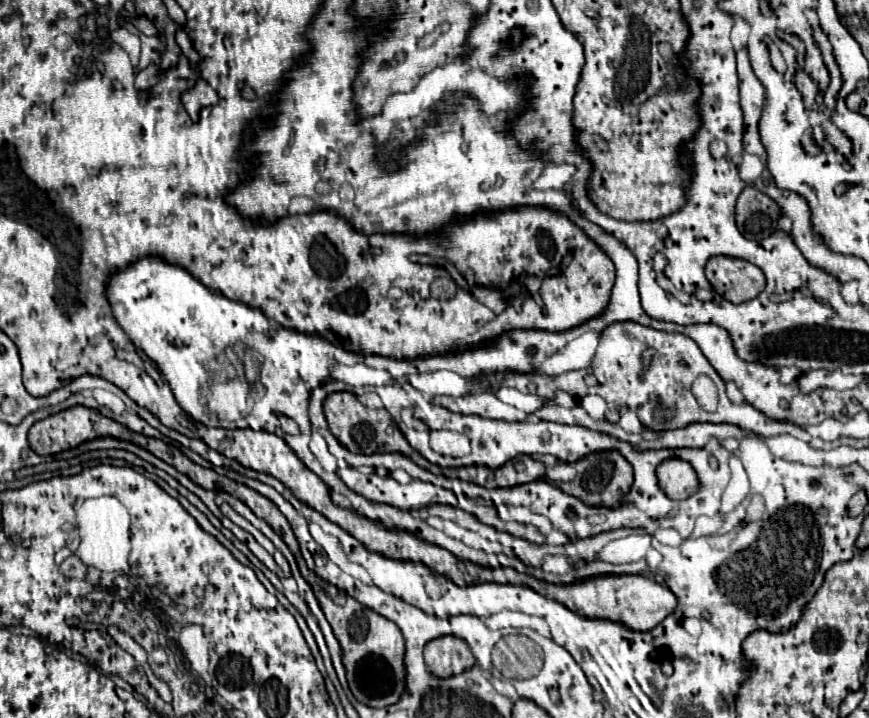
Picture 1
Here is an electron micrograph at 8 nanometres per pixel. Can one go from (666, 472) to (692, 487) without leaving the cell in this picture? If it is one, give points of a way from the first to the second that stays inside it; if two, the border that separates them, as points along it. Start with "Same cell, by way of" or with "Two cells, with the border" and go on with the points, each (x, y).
Same cell, by way of (675, 477)

